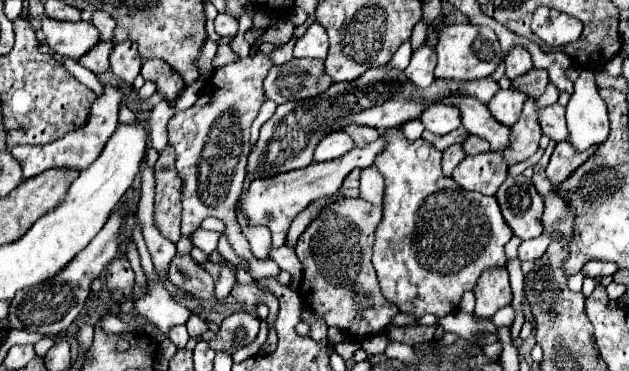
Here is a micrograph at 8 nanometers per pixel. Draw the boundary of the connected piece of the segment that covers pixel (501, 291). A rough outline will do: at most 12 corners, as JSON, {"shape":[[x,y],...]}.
{"shape":[[487,269],[473,291],[475,315],[491,319],[513,299],[507,269]]}

